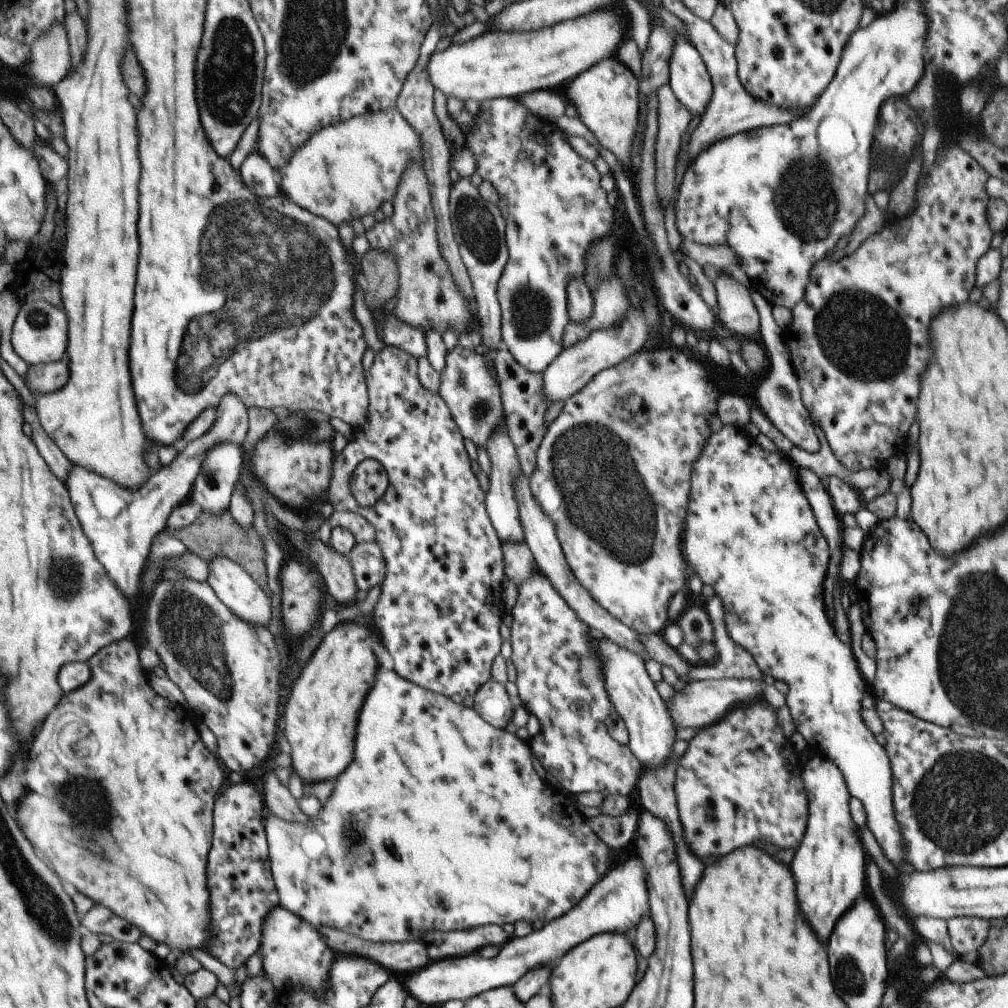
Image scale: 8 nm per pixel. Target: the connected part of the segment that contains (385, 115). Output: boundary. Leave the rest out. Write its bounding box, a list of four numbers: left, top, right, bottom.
[277,107,422,228]

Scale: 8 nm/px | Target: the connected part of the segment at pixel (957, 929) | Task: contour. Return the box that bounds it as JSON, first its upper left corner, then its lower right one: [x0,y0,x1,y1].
[947,917,989,964]

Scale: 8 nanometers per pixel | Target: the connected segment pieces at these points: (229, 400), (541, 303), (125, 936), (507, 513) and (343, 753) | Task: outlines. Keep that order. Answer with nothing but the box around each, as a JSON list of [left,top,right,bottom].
[[64,394,248,609],[464,98,613,373],[80,904,142,943],[484,426,523,543],[279,622,378,786]]

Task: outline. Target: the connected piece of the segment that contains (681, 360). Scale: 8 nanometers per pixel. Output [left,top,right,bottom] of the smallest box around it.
[528,347,730,634]

